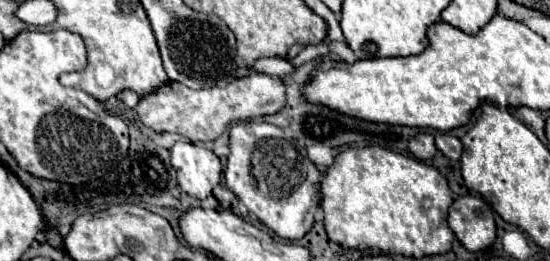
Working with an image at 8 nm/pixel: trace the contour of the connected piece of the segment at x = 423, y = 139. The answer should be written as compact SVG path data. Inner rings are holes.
M417 134L409 140L409 152L419 160L431 160L437 152L431 134Z

